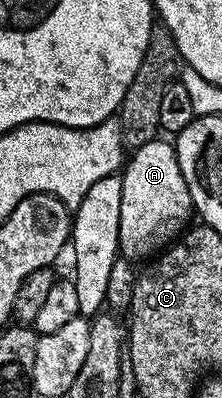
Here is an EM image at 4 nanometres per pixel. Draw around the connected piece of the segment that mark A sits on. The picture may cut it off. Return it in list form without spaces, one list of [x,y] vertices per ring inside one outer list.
[[[154,140],[136,147],[123,166],[123,194],[119,219],[120,253],[130,260],[149,257],[152,259],[158,252],[164,251],[190,225],[189,217],[194,217],[195,214],[187,180],[183,180],[183,171],[179,168],[177,147],[172,141],[161,141]]]

